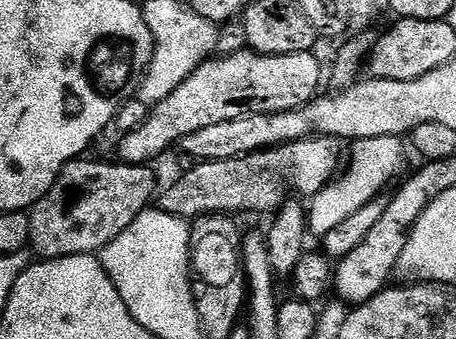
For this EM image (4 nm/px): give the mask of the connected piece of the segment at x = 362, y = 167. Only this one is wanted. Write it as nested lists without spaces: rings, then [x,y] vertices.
[[[378,137],[377,139],[361,139],[350,146],[351,162],[309,201],[309,229],[312,234],[322,235],[333,231],[353,211],[361,211],[375,197],[384,192],[383,188],[395,177],[395,172],[403,165],[404,142],[398,137]]]

